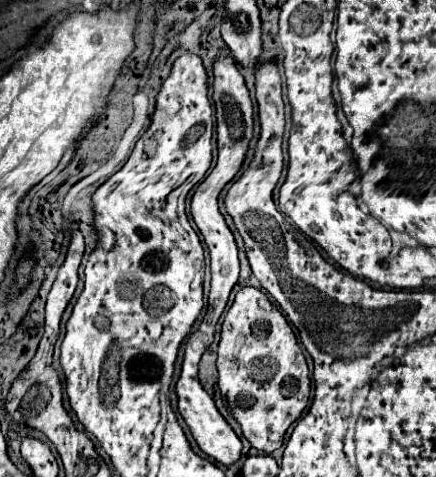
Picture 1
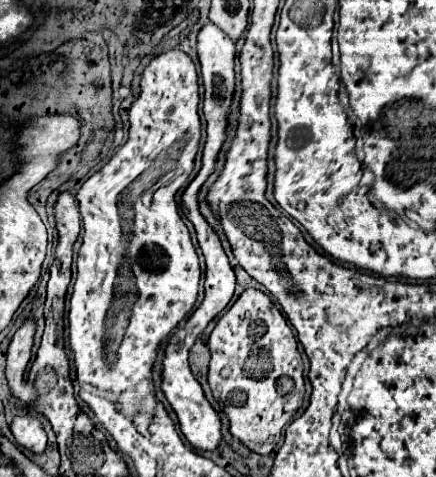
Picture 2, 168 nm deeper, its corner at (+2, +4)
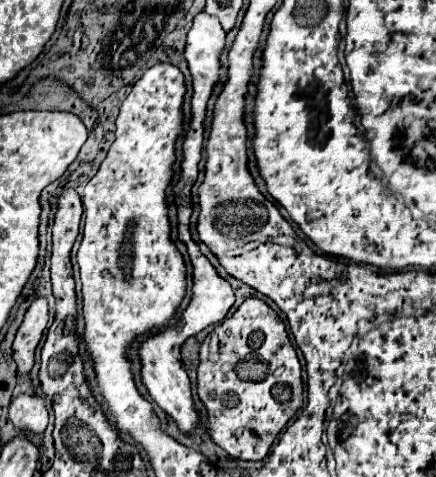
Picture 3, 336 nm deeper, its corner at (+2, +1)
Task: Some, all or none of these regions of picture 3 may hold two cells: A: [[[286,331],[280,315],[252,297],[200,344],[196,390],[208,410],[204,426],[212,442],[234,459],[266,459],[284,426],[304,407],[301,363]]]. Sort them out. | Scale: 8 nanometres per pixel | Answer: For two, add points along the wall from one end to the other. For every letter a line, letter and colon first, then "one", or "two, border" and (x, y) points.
A: one

